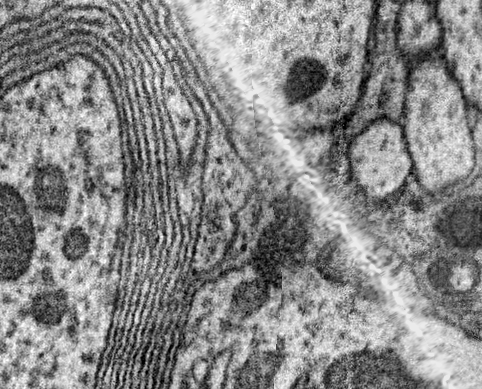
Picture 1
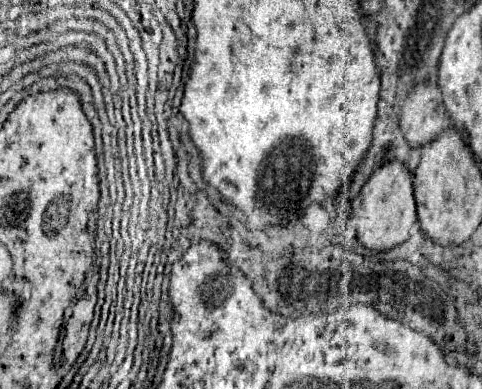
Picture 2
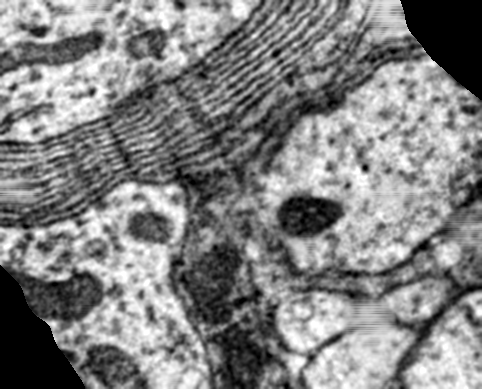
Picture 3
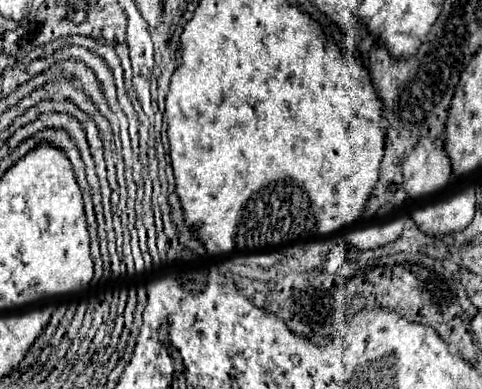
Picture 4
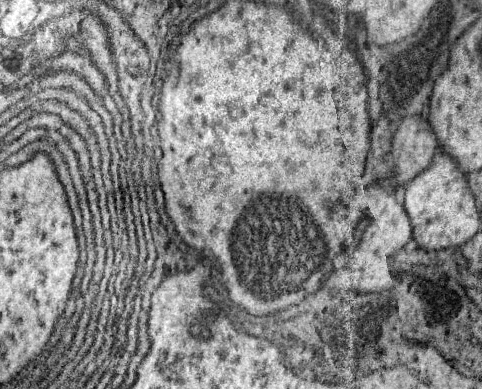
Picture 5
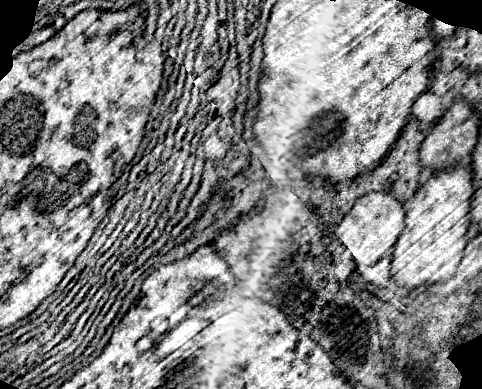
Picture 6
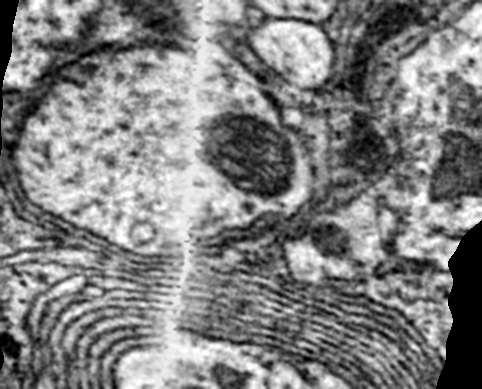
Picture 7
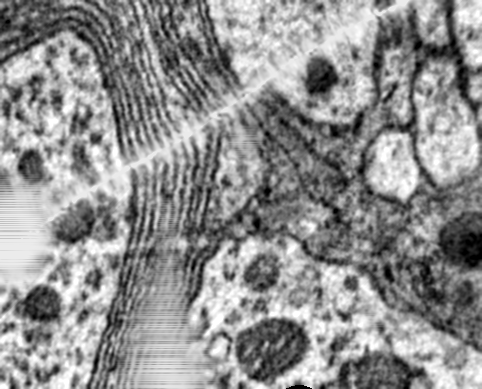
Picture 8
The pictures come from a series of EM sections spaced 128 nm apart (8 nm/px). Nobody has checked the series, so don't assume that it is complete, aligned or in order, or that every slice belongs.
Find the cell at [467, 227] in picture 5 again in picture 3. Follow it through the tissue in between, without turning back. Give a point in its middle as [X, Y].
[350, 372]

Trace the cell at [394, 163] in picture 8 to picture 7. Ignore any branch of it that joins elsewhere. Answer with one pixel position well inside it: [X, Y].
[300, 51]

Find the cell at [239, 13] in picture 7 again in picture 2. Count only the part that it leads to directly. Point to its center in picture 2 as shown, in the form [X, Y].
[423, 120]

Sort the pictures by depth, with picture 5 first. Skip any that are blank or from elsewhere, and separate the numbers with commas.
5, 4, 7, 2, 3, 6, 1, 8

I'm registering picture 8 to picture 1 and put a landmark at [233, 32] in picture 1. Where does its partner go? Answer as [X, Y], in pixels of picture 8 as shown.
[232, 30]

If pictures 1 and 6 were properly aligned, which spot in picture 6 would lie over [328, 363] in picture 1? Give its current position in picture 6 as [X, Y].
[259, 387]

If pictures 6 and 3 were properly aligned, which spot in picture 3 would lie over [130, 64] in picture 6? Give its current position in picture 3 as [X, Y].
[231, 5]

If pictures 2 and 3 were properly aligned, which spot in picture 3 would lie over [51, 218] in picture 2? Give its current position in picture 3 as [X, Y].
[124, 43]

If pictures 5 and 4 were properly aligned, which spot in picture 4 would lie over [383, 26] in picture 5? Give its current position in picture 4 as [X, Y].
[393, 59]

